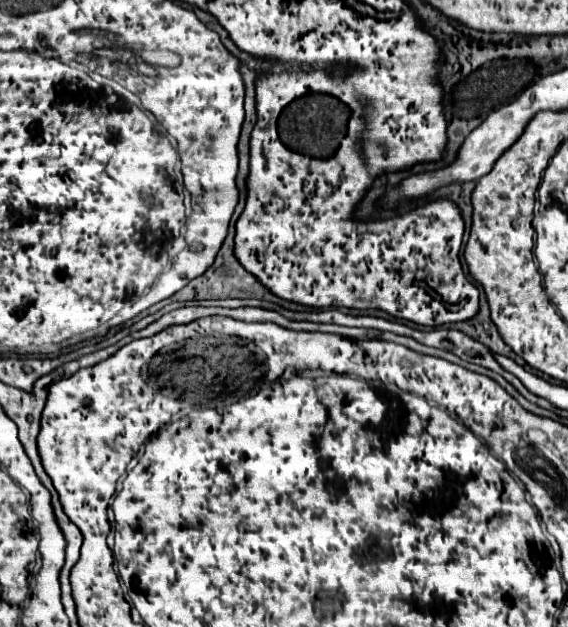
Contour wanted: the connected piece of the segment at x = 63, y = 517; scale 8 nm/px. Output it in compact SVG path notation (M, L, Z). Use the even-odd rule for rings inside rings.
M58 497L54 499L54 513L56 513L58 523L60 523L60 527L62 527L64 535L66 535L66 541L68 541L66 557L78 557L78 553L80 553L80 543L82 543L82 533L80 533L80 529L68 519L68 515L64 513Z

